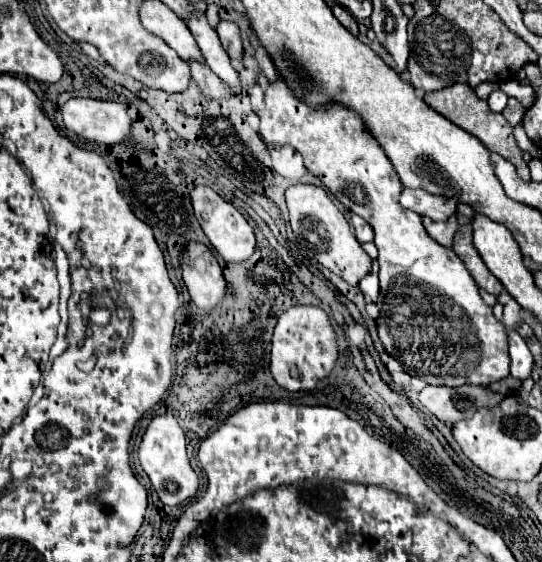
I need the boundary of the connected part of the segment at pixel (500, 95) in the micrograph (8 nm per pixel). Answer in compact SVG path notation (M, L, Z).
M494 90L488 98L488 104L490 104L492 112L502 112L506 108L506 102L508 102L508 96L502 90Z

